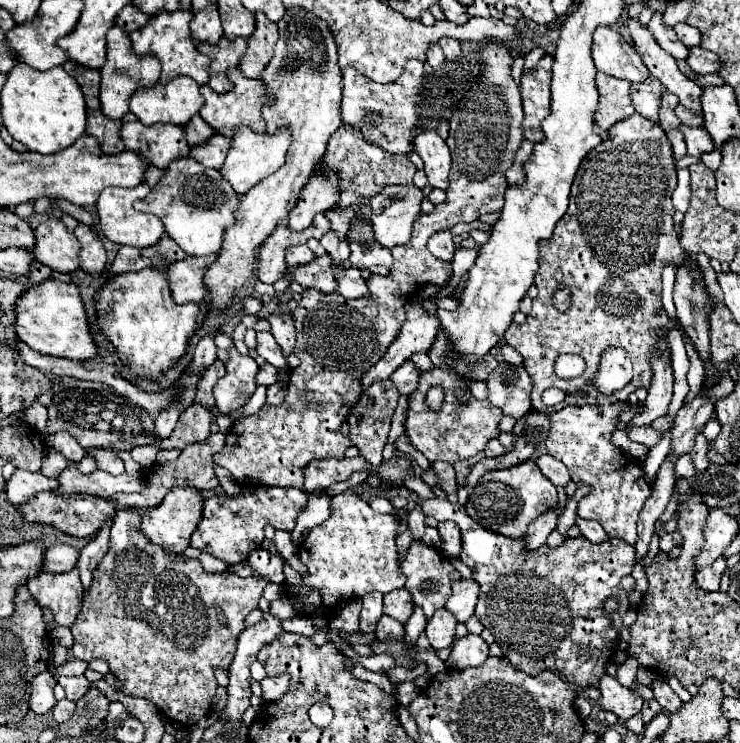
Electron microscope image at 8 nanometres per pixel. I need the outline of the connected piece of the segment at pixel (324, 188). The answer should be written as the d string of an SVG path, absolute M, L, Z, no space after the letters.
M320 167L312 173L310 181L300 193L298 205L288 215L288 227L294 231L310 227L316 213L332 209L338 201L338 177L332 171L328 171L328 167Z

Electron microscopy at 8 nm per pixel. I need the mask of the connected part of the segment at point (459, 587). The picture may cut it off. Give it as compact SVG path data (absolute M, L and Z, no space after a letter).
M460 579L452 583L452 597L446 601L446 609L460 621L466 623L474 615L480 587L474 579Z

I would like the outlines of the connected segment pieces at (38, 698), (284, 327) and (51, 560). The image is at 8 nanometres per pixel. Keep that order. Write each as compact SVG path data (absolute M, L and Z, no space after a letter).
M48 671L34 677L32 695L30 695L30 711L34 711L36 715L44 715L54 707L56 703L54 691L52 691L54 685L56 685L56 679Z
M272 313L268 317L270 325L272 325L272 335L276 339L276 343L280 345L282 353L284 355L290 355L292 353L292 347L294 347L294 325L292 325L292 319L288 313L284 315L278 315L278 313Z
M54 545L54 547L48 547L48 551L44 553L42 571L64 573L64 571L74 569L76 561L78 561L78 549L70 545Z

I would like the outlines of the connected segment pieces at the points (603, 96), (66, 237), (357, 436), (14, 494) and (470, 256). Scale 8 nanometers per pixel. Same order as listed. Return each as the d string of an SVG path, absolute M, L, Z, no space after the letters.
M596 73L598 87L598 107L594 113L594 121L602 129L610 129L614 123L630 117L634 113L634 105L630 101L630 81L616 79L604 73Z
M48 219L34 229L34 257L60 273L72 273L80 265L80 243L58 219Z
M382 379L378 383L372 383L362 397L358 399L356 407L350 411L350 443L354 447L360 449L360 455L370 463L370 467L376 467L378 463L382 463L382 449L388 443L388 431L390 431L390 419L394 415L396 403L398 403L398 389L394 387L394 383L390 383L390 379Z
M16 469L6 483L6 497L12 505L24 503L40 491L54 491L58 487L56 479L44 477L42 473L30 473L24 469Z
M476 243L472 249L458 249L458 251L454 253L454 261L452 261L454 277L452 277L450 285L442 289L442 295L444 295L444 297L448 297L448 293L452 291L452 287L454 287L454 285L458 285L458 281L460 281L462 273L466 273L466 271L474 265L474 261L476 261L478 253L480 253L480 245L478 245L478 243Z

